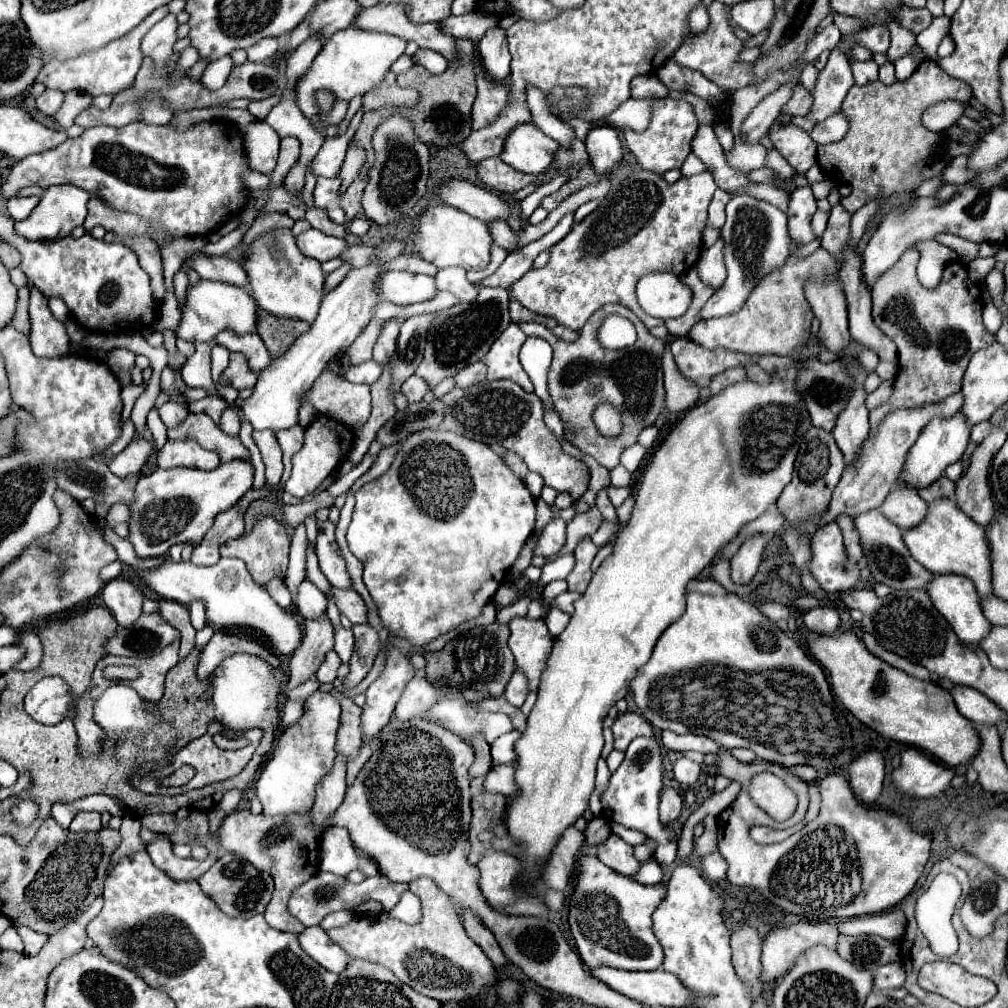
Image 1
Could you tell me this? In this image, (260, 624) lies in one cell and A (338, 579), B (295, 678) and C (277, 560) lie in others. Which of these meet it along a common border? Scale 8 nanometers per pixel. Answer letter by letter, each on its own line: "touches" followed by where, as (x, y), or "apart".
A: apart
B: touches (302, 638)
C: touches (246, 567)

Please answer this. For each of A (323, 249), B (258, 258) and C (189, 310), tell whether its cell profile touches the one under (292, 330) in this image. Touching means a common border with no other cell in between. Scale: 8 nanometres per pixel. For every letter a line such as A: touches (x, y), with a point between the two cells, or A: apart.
A: apart
B: touches (283, 317)
C: touches (257, 320)

